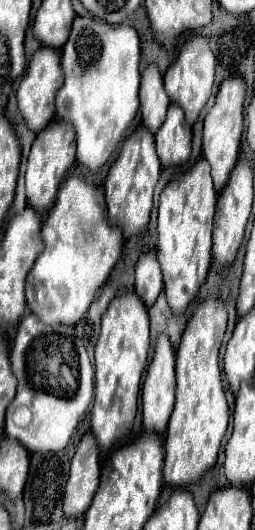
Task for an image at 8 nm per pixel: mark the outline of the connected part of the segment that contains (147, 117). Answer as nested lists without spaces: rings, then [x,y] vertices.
[[[155,63],[147,65],[141,71],[141,89],[139,89],[139,101],[141,101],[141,115],[143,125],[155,133],[159,125],[165,119],[165,89],[163,89],[163,77]]]

